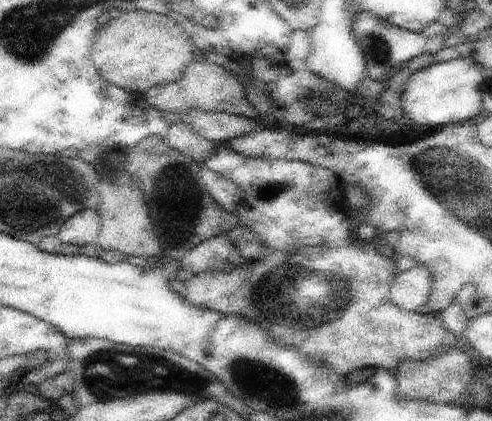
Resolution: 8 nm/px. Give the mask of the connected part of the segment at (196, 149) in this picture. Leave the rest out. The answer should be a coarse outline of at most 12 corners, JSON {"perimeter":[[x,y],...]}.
{"perimeter":[[181,119],[170,124],[164,140],[196,163],[216,148]]}

